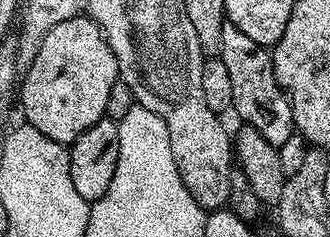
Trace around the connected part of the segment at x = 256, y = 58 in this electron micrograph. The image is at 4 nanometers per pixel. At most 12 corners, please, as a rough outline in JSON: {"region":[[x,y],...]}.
{"region":[[222,25],[232,107],[279,149],[296,131],[269,48]]}

